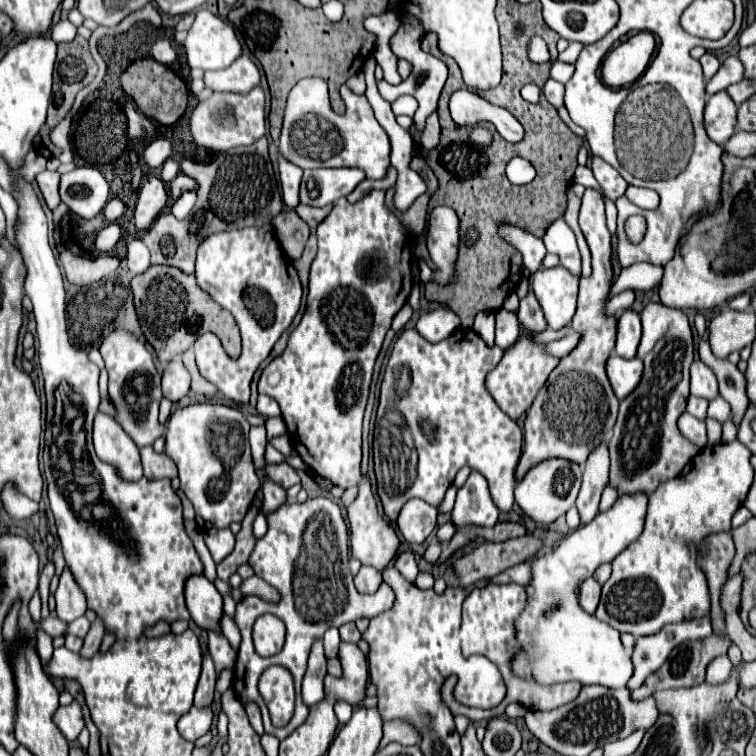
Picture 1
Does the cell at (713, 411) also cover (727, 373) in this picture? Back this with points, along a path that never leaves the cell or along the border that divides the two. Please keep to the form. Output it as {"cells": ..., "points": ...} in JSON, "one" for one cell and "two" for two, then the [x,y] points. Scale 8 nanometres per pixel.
{"cells":"two","points":[[719,396],[722,396],[729,403],[729,406],[731,406],[731,410],[733,413],[732,418]]}

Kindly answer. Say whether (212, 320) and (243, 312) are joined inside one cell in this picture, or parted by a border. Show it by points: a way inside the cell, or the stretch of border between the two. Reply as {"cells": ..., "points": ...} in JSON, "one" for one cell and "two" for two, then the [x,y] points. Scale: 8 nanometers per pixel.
{"cells":"two","points":[[240,334],[233,315],[229,314],[229,311],[226,311],[223,307],[220,307],[218,303],[213,302],[213,300]]}

